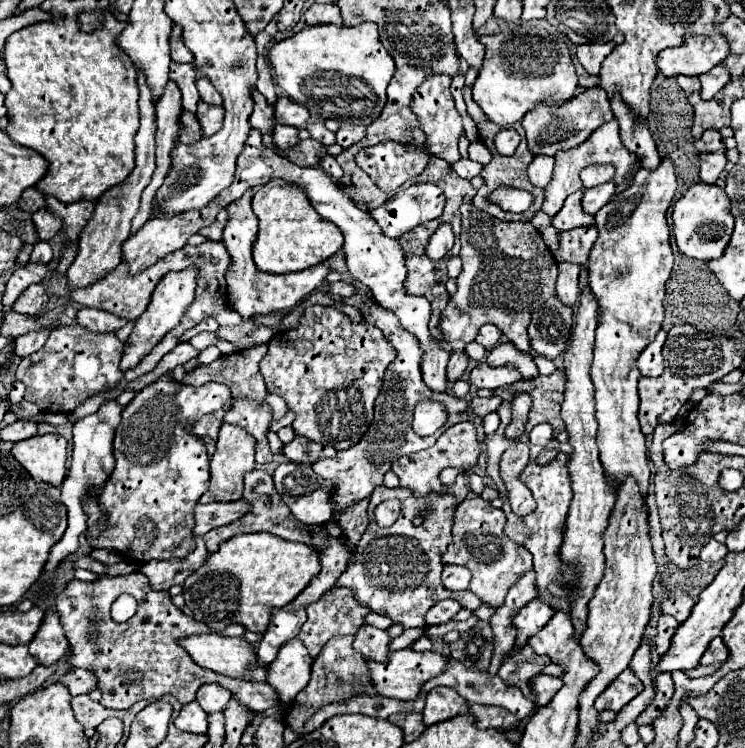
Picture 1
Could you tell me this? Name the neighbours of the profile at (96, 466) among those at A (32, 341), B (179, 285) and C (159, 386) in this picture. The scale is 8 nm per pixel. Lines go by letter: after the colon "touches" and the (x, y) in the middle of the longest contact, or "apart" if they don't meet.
A: apart
B: apart
C: touches (112, 449)

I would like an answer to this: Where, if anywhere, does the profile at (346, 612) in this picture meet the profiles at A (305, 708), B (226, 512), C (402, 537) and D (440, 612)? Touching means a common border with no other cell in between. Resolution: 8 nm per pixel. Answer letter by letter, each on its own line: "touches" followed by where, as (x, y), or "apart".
A: touches (329, 640)
B: apart
C: touches (353, 597)
D: apart

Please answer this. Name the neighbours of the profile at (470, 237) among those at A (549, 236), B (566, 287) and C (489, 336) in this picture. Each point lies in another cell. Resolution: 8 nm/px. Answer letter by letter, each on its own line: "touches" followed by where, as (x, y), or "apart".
A: touches (545, 243)
B: touches (556, 279)
C: touches (489, 323)

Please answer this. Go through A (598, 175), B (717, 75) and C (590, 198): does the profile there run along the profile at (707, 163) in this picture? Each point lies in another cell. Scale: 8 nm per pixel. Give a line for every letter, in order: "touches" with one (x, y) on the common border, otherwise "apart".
A: apart
B: apart
C: apart

